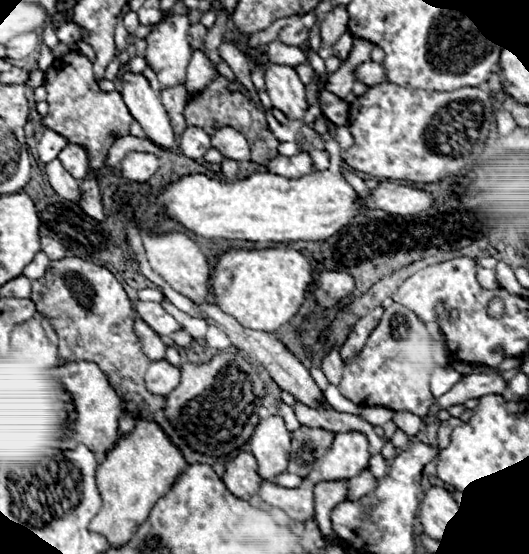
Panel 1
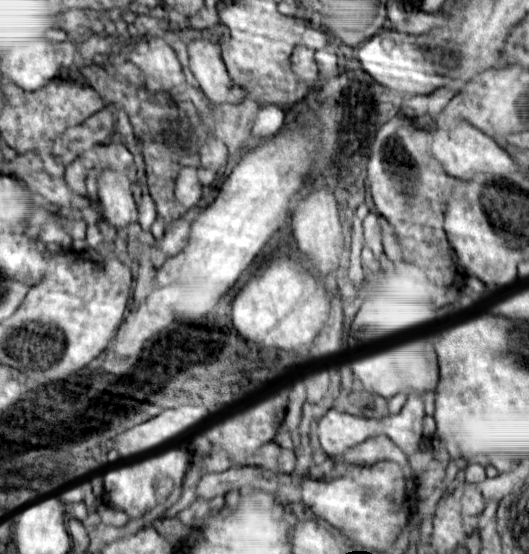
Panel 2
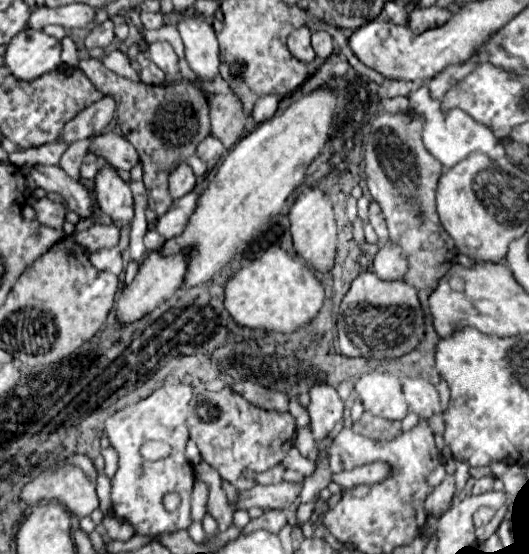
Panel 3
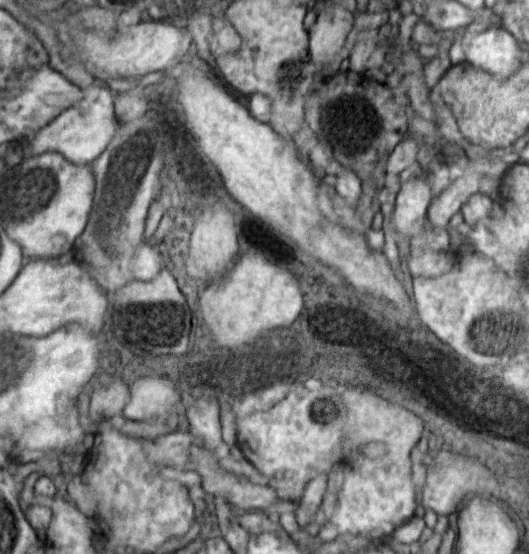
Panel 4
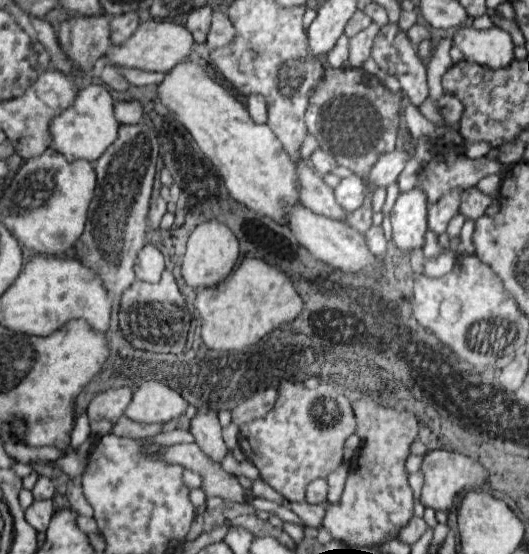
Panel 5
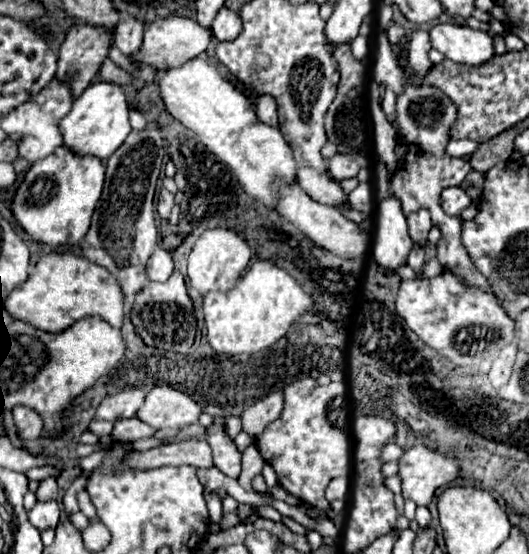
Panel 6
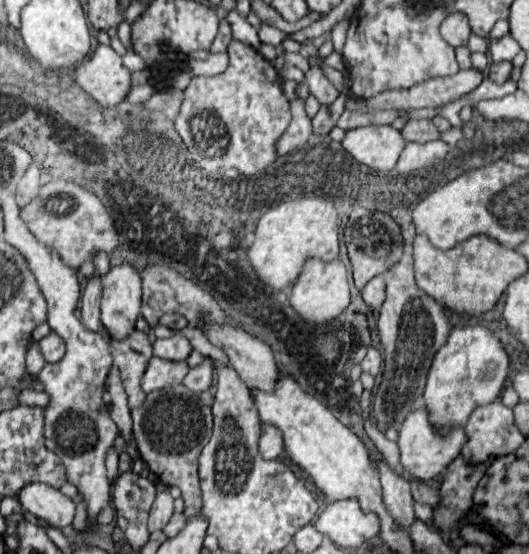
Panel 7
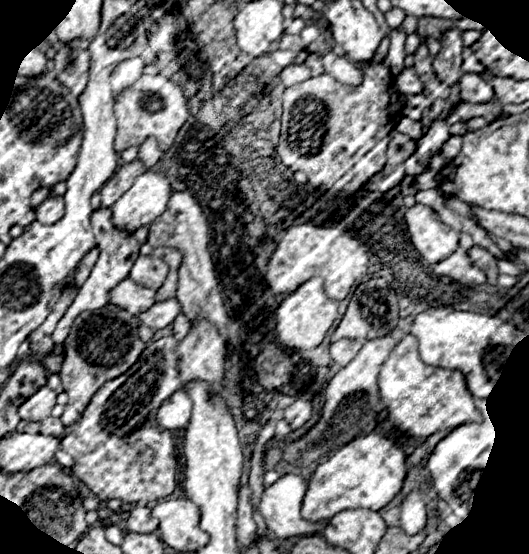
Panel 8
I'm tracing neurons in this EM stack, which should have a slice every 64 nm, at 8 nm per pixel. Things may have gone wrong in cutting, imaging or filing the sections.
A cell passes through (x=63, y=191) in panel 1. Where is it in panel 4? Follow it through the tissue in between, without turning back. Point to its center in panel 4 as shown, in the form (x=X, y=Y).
(x=201, y=29)

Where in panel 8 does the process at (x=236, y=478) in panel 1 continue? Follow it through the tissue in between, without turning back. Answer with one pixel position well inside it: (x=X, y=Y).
(x=458, y=267)

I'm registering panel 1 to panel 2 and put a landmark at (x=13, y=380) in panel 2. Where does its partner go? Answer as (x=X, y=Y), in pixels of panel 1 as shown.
(x=499, y=138)

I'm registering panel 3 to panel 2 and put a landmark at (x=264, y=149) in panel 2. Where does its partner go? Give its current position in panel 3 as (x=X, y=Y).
(x=258, y=137)

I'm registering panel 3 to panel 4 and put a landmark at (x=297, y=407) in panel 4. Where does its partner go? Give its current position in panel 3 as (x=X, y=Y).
(x=231, y=407)

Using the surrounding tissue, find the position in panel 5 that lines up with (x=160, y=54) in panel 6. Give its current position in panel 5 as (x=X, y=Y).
(x=150, y=54)

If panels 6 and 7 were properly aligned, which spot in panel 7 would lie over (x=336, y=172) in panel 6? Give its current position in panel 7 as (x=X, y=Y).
(x=204, y=378)

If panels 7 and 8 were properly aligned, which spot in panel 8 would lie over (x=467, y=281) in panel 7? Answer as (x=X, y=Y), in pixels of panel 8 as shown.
(x=425, y=401)

